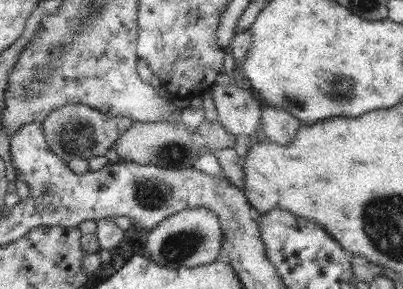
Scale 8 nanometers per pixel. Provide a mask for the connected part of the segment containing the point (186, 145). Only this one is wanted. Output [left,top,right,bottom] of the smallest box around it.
[114,120,236,168]

